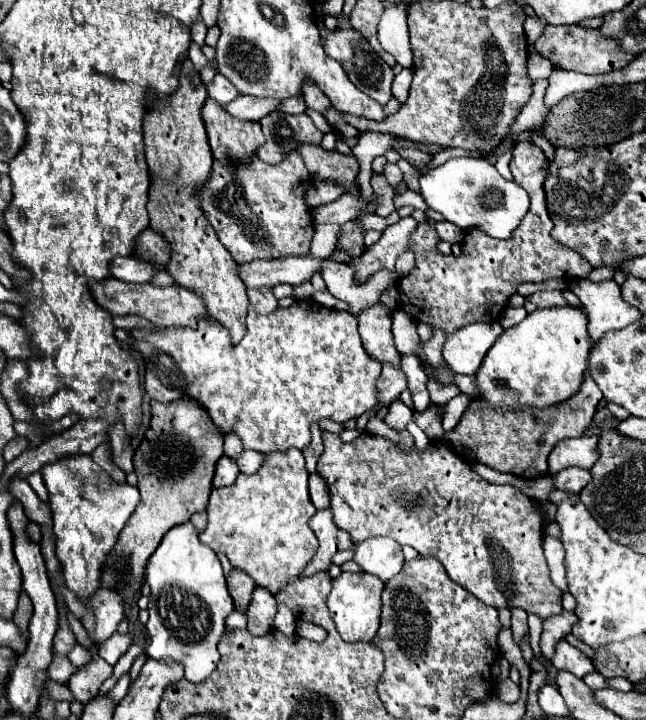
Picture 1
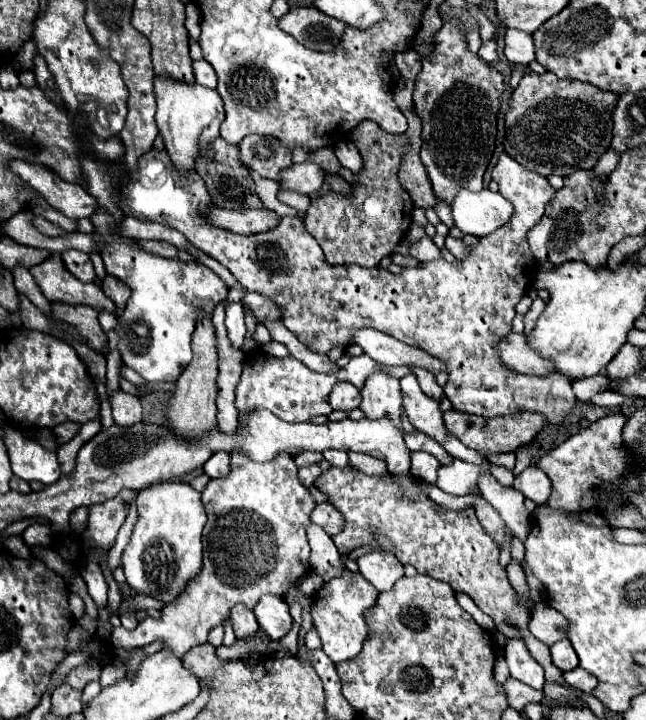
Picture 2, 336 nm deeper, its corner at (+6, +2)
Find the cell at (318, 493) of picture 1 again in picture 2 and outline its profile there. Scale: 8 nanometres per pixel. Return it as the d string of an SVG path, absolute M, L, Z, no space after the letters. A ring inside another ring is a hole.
M329 502L317 504L315 510L311 512L311 520L317 526L321 526L329 536L335 536L345 526L343 524L345 520L341 520L341 512L337 512L337 508L333 508L333 504L329 504Z

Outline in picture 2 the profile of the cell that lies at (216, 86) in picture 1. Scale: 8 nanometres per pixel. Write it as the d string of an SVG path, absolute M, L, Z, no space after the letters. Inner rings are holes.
M205 60L193 62L193 76L195 76L195 82L197 82L197 84L207 86L207 88L217 88L215 70L213 70L213 66L207 64Z

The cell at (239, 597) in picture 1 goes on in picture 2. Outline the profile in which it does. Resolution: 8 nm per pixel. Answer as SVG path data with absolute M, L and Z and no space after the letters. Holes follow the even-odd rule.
M237 604L233 610L231 610L231 626L233 626L233 632L237 638L249 638L251 634L255 634L259 630L259 624L255 620L255 614L253 610L245 608L243 604Z

